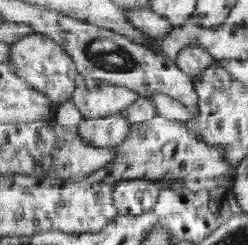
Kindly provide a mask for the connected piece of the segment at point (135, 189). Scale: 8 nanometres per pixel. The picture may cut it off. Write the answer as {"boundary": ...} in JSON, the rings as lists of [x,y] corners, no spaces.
{"boundary":[[[149,179],[122,180],[113,191],[114,206],[119,215],[135,215],[149,212],[158,203],[161,190]]]}

